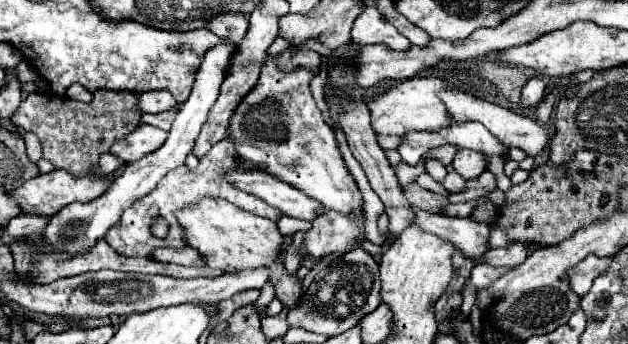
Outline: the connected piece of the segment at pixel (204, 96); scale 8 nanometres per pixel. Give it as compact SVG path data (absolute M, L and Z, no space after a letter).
M221 39L221 43L217 47L207 51L207 55L203 59L203 65L201 65L201 69L199 69L199 73L195 77L193 91L191 91L189 99L181 105L163 147L159 147L155 153L151 153L151 155L147 155L147 157L143 157L143 159L139 159L135 163L129 163L125 167L125 173L121 177L117 177L115 183L109 187L109 191L105 195L101 195L99 199L95 199L91 203L71 203L65 209L61 209L57 215L51 217L51 223L45 229L43 237L49 243L55 245L55 251L69 251L71 255L77 255L77 253L83 253L83 251L91 249L97 243L97 239L101 239L107 233L107 229L111 229L119 221L121 213L127 207L131 207L133 201L137 201L143 195L151 193L157 187L157 183L171 169L185 163L185 157L189 155L191 147L195 145L195 139L199 137L201 125L205 123L207 113L209 113L209 109L213 107L213 103L215 103L217 95L219 95L221 83L225 79L225 67L231 61L231 53L233 53L233 41L231 39Z

